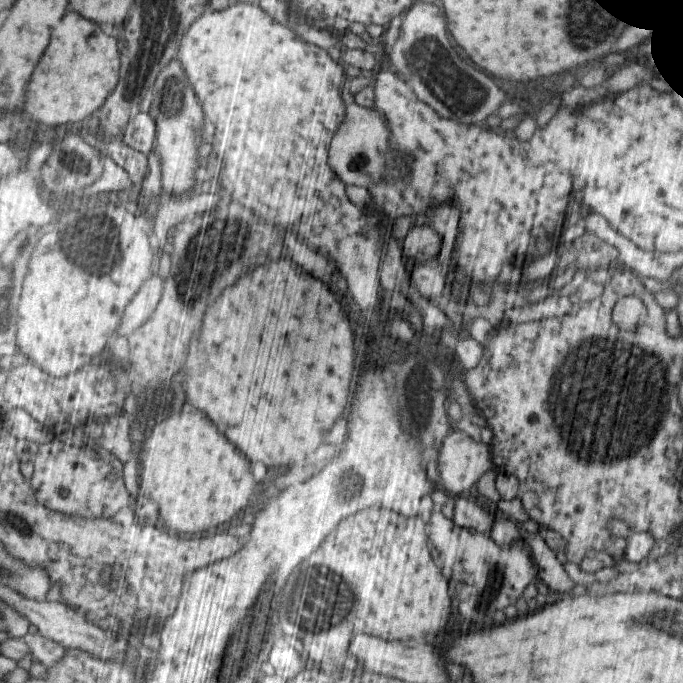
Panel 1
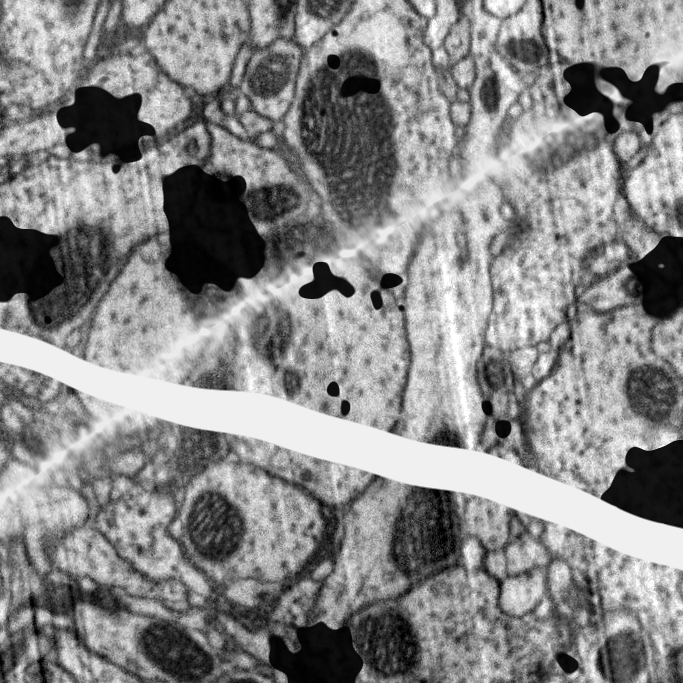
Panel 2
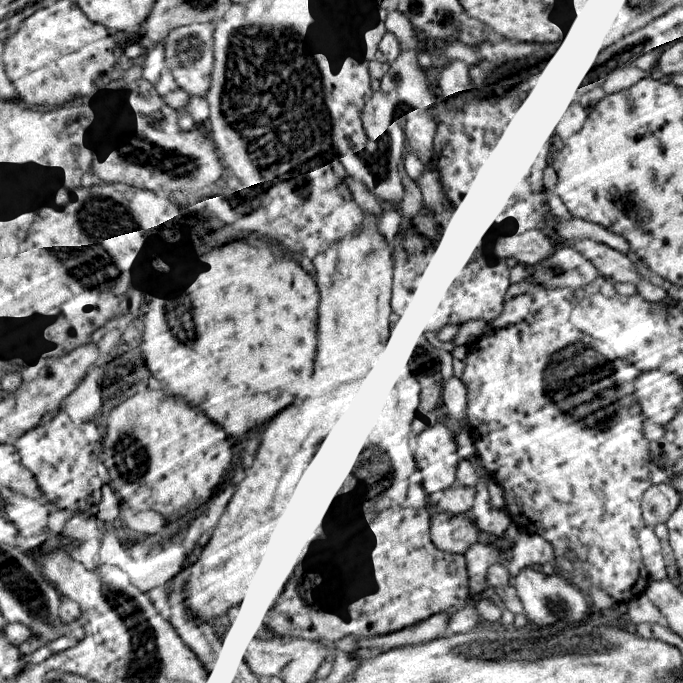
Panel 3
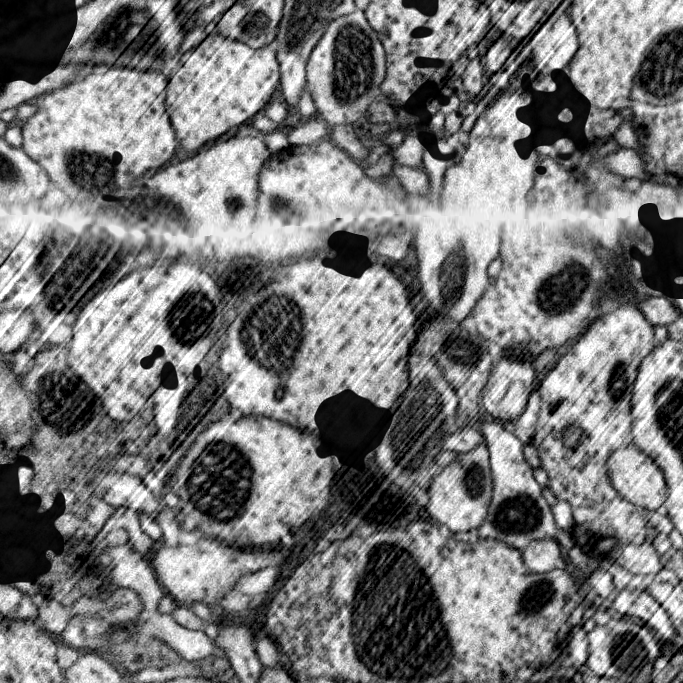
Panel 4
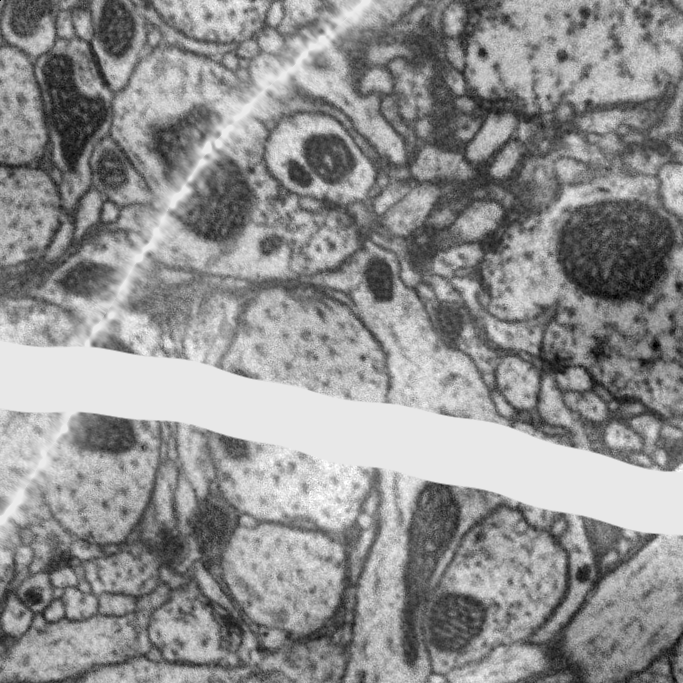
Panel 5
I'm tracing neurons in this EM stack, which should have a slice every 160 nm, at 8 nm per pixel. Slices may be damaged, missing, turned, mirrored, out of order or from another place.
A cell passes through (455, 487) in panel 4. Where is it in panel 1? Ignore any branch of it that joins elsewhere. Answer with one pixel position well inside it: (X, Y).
(463, 462)

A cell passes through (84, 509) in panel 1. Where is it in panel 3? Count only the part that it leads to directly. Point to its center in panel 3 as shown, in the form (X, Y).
(65, 458)

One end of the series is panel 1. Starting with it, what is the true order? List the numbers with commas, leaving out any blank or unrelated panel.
1, 5, 3, 2, 4

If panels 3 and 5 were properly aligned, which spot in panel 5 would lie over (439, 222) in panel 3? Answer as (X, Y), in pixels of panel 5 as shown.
(420, 188)

